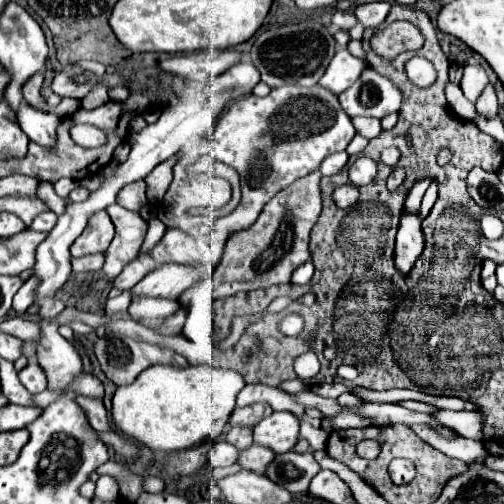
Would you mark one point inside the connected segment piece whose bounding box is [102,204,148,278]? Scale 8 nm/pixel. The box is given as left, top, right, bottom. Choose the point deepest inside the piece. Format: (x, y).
(130, 229)

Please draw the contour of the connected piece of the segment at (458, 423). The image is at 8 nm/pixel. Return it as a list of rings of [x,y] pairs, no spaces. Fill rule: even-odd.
[[[436,410],[430,414],[436,422],[450,426],[460,436],[480,440],[482,436],[482,418],[476,412],[456,412],[456,410]]]

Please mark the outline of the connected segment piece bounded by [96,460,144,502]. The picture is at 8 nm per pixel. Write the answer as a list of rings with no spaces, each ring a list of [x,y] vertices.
[[[108,460],[106,464],[102,464],[96,472],[116,478],[116,482],[118,482],[118,486],[120,486],[120,494],[122,494],[128,502],[136,502],[138,496],[144,492],[144,488],[142,488],[142,480],[144,480],[144,478],[142,478],[140,474],[132,472],[130,468],[114,462],[114,460]]]

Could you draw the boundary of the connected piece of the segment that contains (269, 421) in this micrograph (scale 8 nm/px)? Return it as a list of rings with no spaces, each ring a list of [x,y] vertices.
[[[272,412],[254,426],[254,442],[278,454],[292,450],[298,436],[298,418],[292,412]]]

